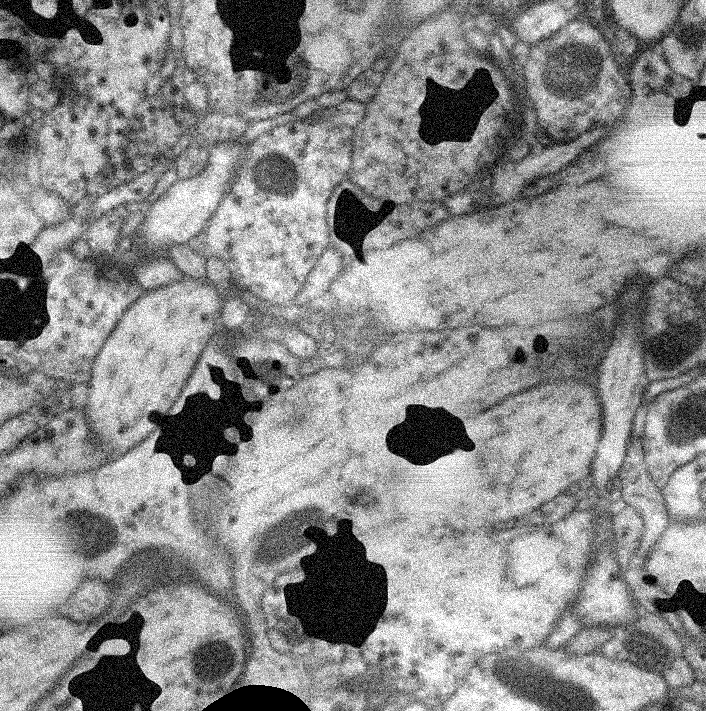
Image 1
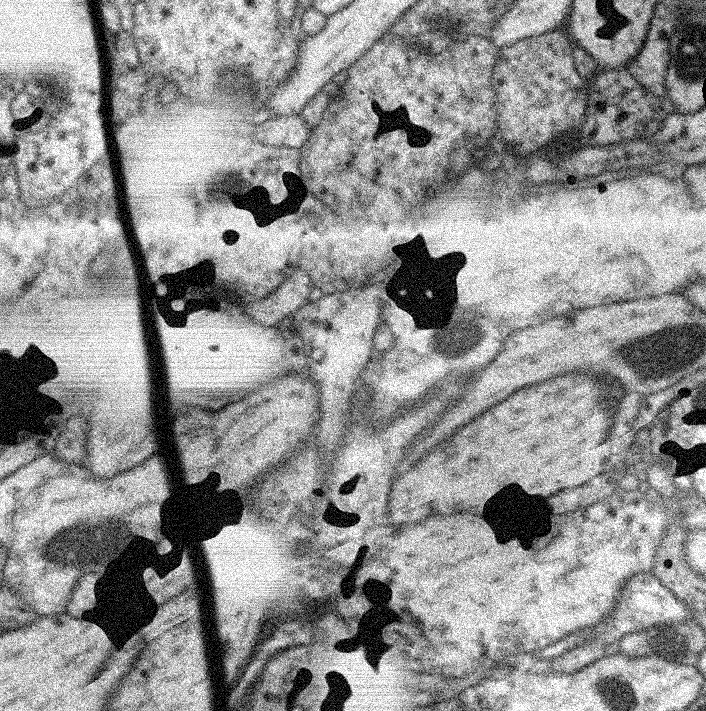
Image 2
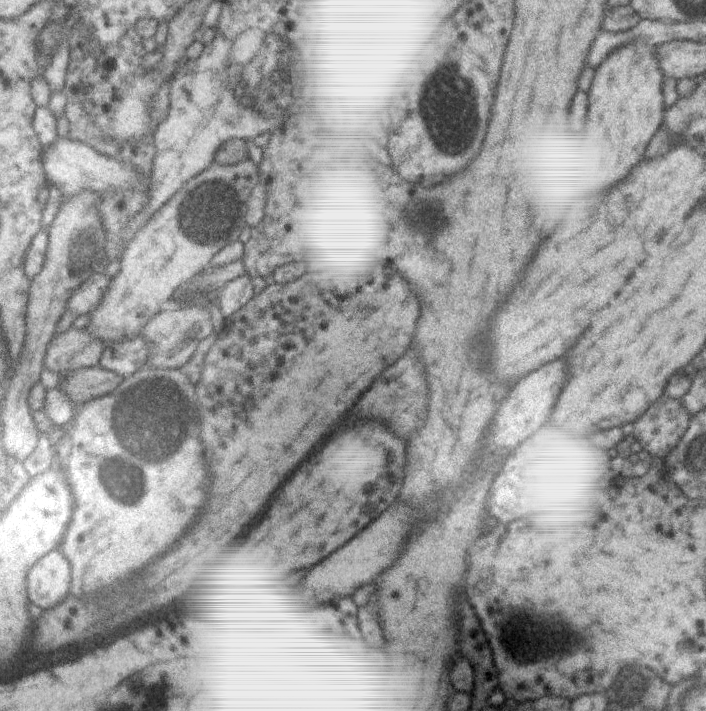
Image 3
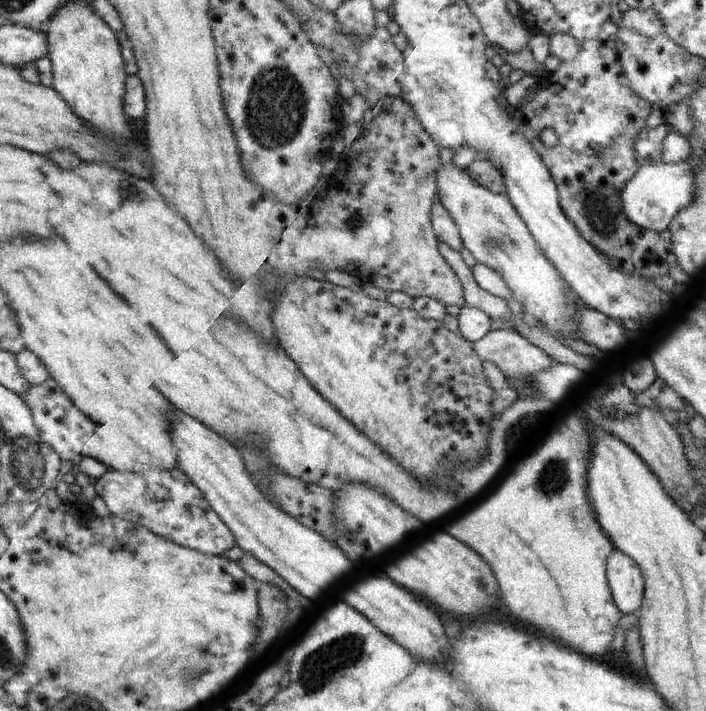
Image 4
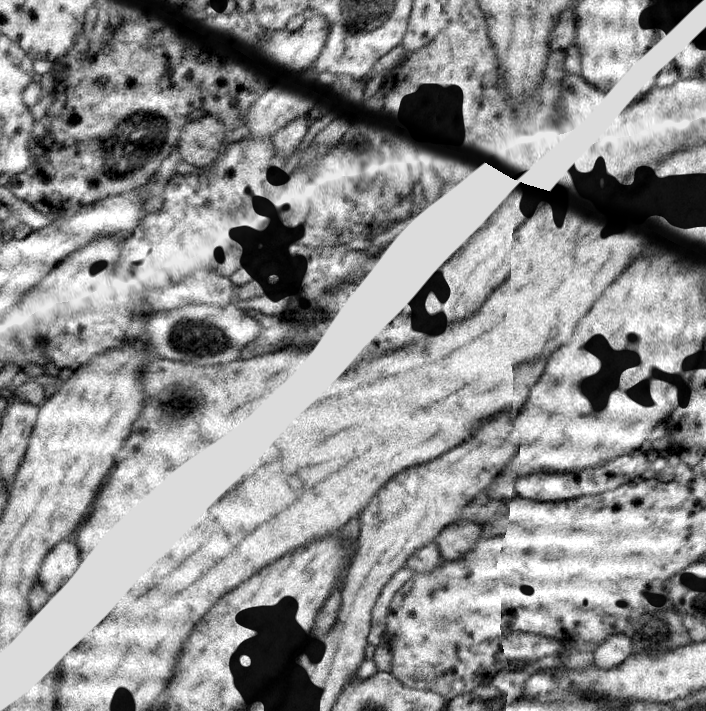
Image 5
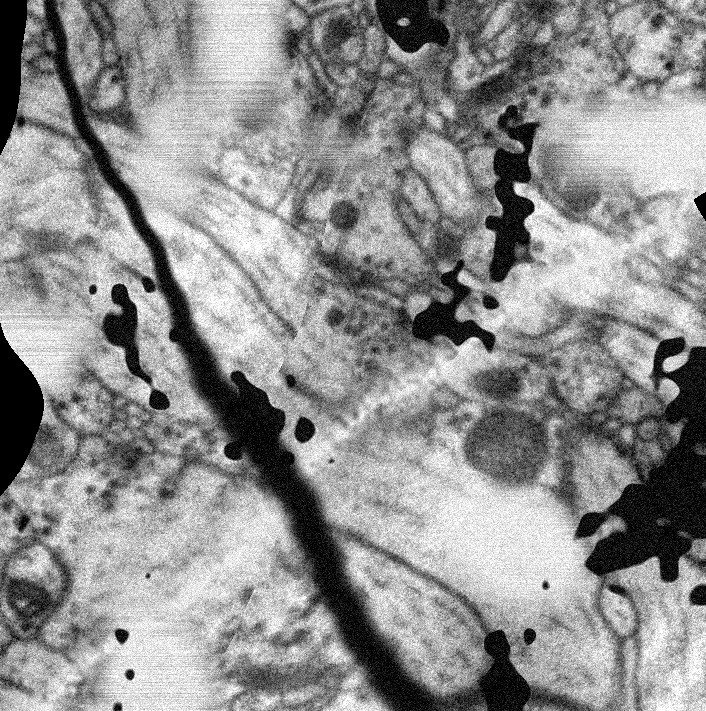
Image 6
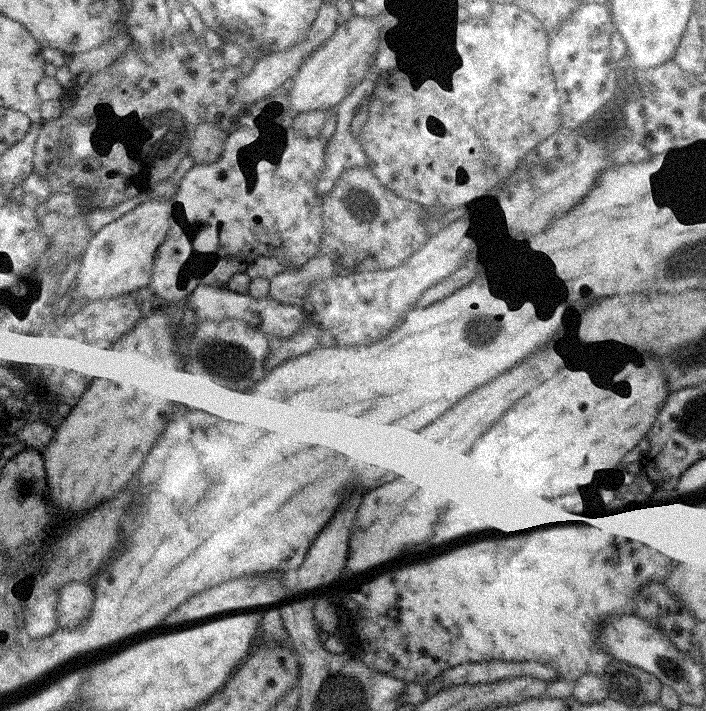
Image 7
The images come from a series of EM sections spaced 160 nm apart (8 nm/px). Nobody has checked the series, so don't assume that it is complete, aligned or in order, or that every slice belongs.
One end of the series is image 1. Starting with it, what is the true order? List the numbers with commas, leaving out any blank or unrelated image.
1, 2, 7, 5, 6, 4, 3

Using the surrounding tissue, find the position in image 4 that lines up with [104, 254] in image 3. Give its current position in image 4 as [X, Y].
[614, 293]

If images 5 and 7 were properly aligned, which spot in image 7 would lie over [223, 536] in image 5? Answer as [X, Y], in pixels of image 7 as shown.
[193, 537]

